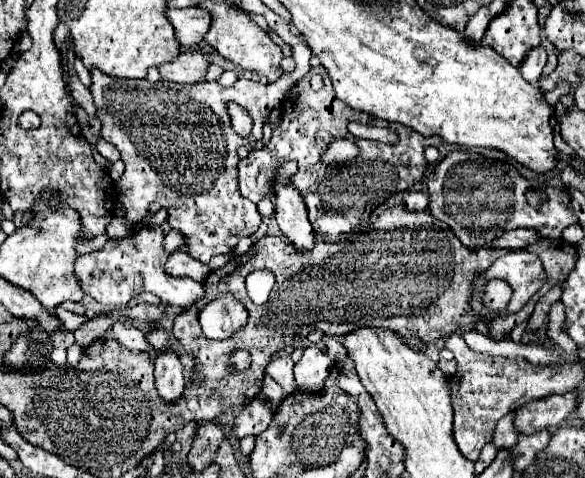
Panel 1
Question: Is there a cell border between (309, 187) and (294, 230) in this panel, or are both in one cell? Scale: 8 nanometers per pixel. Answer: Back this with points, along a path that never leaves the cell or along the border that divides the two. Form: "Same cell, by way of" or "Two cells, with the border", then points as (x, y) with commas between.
Two cells, with the border (274, 191), (273, 178), (278, 167), (286, 161), (296, 160), (298, 162), (298, 172), (293, 178), (293, 184), (304, 196), (312, 227), (318, 236)

